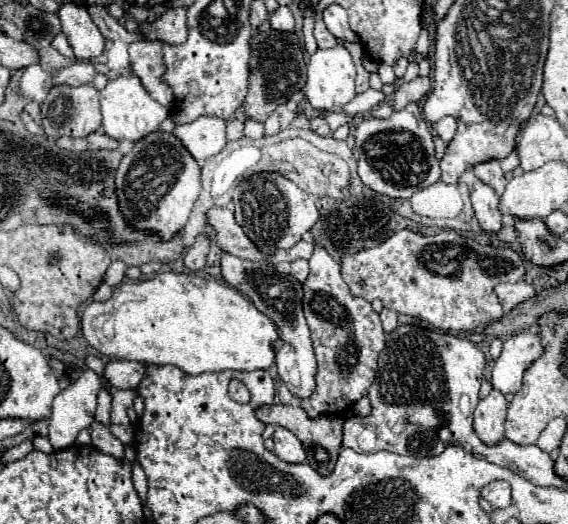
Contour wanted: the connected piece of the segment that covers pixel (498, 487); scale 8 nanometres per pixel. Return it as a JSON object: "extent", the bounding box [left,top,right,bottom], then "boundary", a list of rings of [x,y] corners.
{"extent":[480,480,512,508],"boundary":[[[496,480],[496,482],[490,482],[488,486],[484,486],[480,496],[484,500],[488,500],[494,508],[508,508],[512,504],[510,486],[506,482],[502,482],[502,480]]]}

